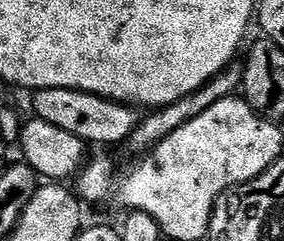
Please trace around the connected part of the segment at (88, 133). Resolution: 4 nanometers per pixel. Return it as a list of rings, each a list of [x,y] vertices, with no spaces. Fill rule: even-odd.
[[[36,89],[32,97],[35,98],[31,105],[35,108],[34,116],[38,120],[53,123],[53,127],[61,127],[61,131],[69,131],[69,135],[77,135],[77,139],[86,141],[91,147],[130,142],[141,120],[138,108],[76,89]]]

